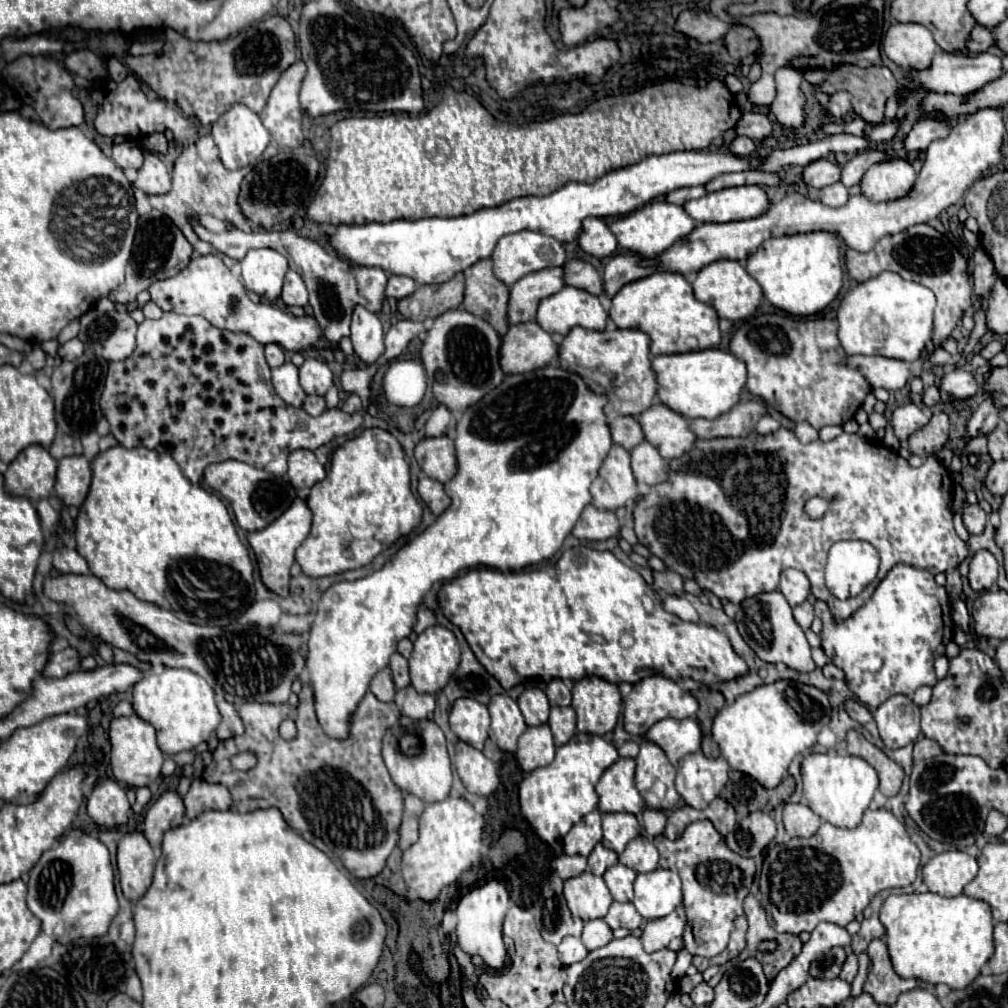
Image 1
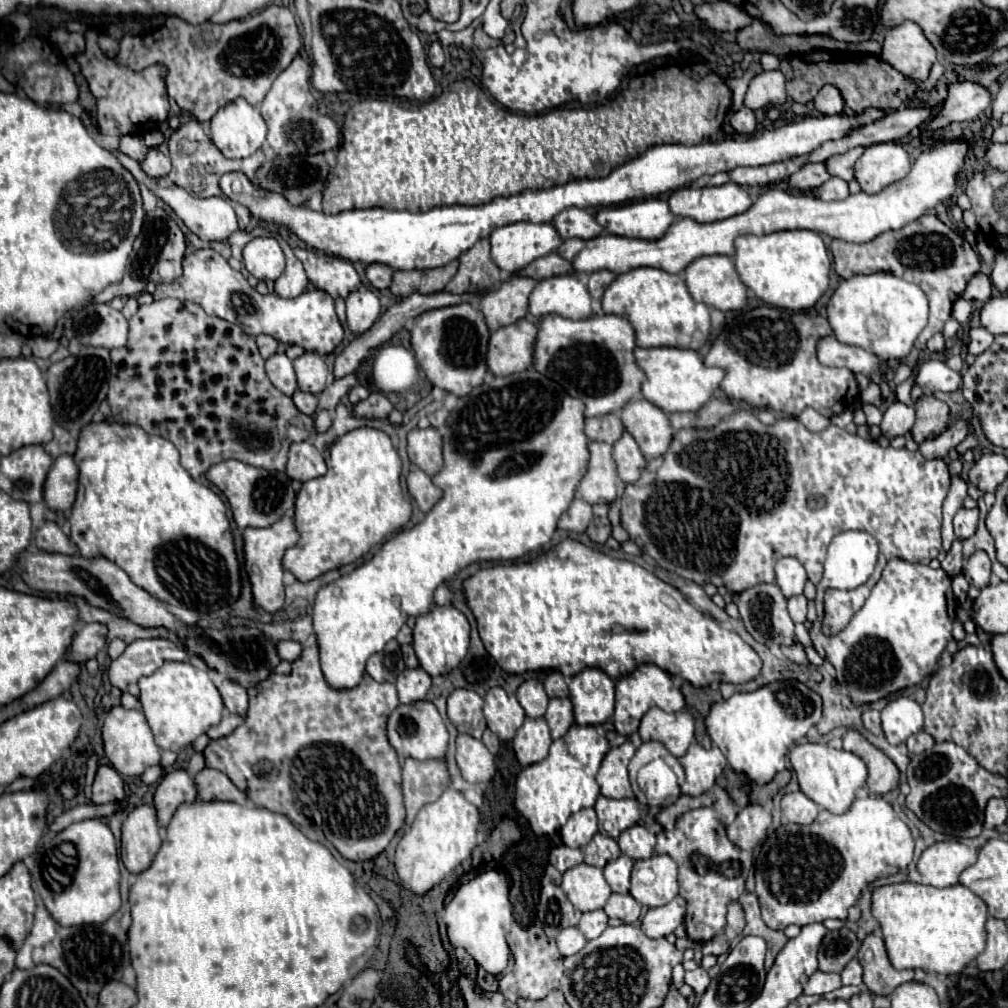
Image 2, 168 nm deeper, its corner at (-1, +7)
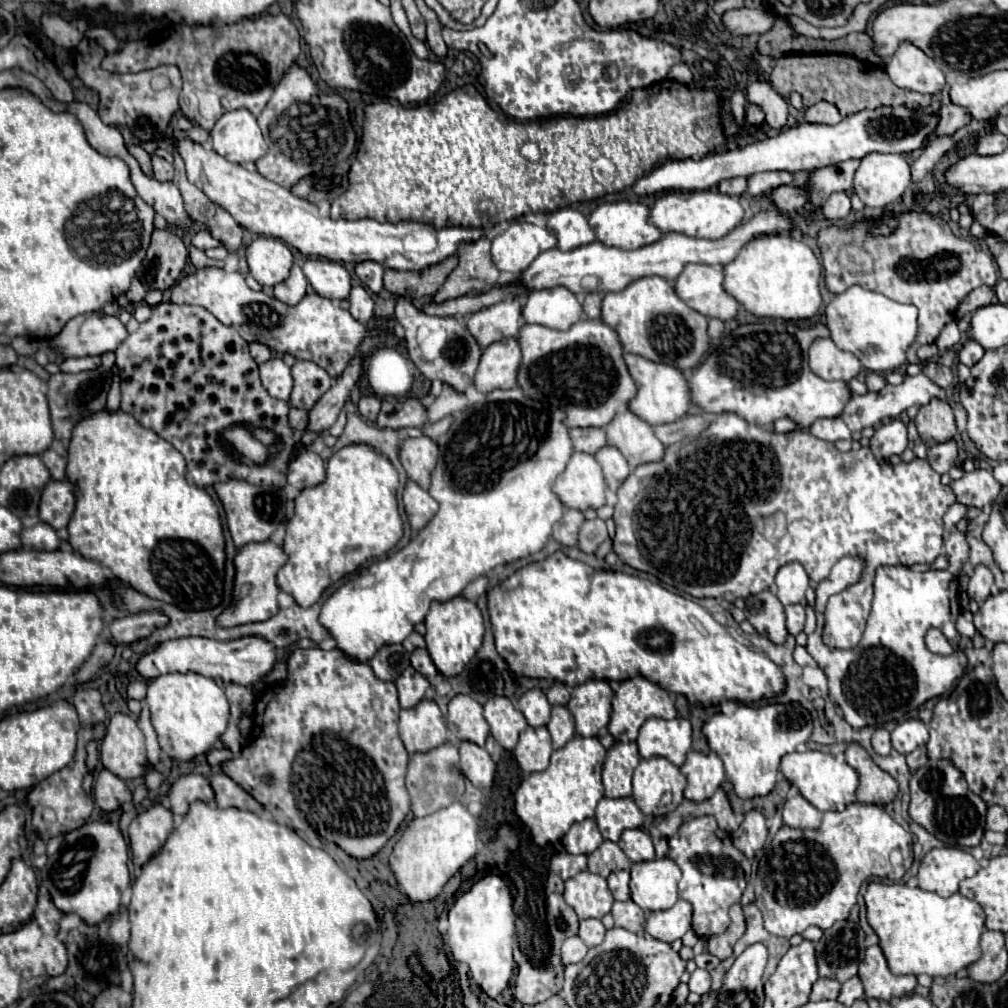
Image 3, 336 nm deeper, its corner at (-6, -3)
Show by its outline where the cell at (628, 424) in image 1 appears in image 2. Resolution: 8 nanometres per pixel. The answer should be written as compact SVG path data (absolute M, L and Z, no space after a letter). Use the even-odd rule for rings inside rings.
M605 414L605 416L595 416L585 420L585 434L589 440L597 442L607 442L613 444L621 434L625 432L625 426L617 414Z

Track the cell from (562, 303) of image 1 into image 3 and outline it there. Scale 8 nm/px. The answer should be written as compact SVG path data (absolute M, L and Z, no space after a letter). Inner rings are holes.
M554 286L548 290L530 292L526 304L522 306L522 318L526 324L566 330L582 318L582 306L568 288Z

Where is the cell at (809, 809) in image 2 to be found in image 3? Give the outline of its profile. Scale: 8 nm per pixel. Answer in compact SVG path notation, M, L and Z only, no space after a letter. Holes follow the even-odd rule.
M802 794L788 796L784 802L784 824L790 828L818 828L822 812L814 808Z

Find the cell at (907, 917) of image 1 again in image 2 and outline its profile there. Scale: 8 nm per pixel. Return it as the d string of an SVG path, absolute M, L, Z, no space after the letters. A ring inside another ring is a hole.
M915 882L889 884L873 890L873 916L881 924L891 964L897 970L921 968L933 974L959 974L985 950L987 904L963 884L935 888Z

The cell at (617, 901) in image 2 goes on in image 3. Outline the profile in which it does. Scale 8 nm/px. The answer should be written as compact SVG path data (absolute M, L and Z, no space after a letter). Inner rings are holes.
M632 900L614 902L612 916L614 916L614 924L628 932L640 932L644 926L644 912Z

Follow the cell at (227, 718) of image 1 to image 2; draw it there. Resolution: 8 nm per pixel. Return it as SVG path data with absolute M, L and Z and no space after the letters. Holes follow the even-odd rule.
M223 680L219 686L219 692L221 692L221 698L225 702L225 708L231 714L245 716L245 712L247 712L247 690L243 686L239 686L231 680Z

